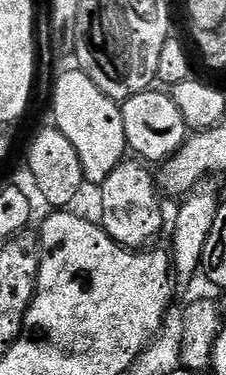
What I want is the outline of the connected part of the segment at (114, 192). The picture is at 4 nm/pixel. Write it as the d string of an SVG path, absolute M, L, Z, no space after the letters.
M126 160L117 165L115 172L111 172L111 176L107 176L107 180L99 183L99 190L101 190L101 218L99 217L99 224L116 243L129 249L144 249L147 245L150 245L152 243L150 240L160 232L161 225L164 222L166 225L167 222L167 218L161 215L161 200L157 196L159 186L154 171L152 174L148 169L152 170L140 161Z

